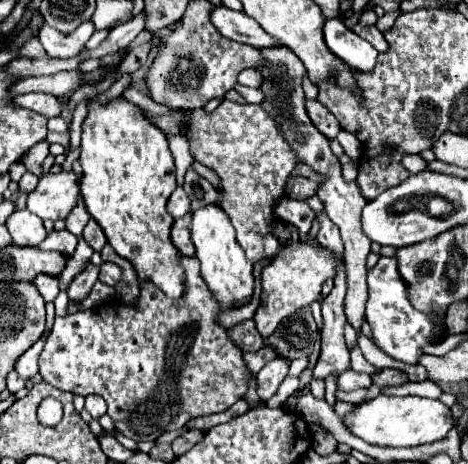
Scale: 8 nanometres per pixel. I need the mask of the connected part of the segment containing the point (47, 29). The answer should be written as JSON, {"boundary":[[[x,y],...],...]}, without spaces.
{"boundary":[[[86,21],[86,23],[78,25],[68,35],[60,33],[58,29],[54,29],[50,25],[42,25],[42,29],[38,33],[38,39],[40,39],[44,51],[50,57],[74,57],[84,49],[84,45],[86,45],[86,41],[90,39],[92,33],[94,33],[94,23],[92,21]]]}

